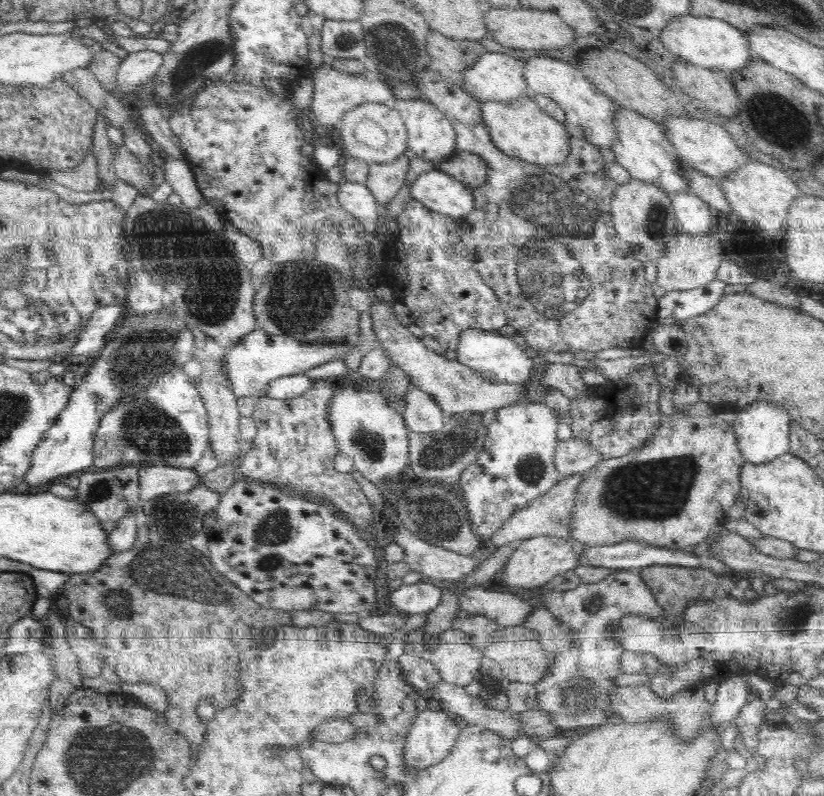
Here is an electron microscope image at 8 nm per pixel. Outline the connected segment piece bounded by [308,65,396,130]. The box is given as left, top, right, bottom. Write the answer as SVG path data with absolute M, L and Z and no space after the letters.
M321 65L312 71L314 80L314 94L308 110L314 112L315 120L328 130L336 128L342 116L350 112L352 108L366 104L366 102L376 102L386 104L394 109L396 99L393 94L391 84L388 84L383 78L376 81L370 81L365 74L346 74L330 67L330 65Z

